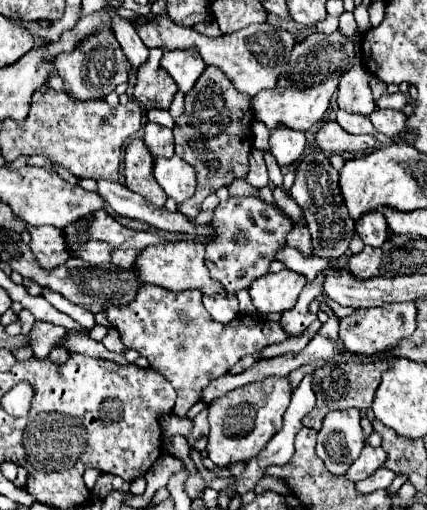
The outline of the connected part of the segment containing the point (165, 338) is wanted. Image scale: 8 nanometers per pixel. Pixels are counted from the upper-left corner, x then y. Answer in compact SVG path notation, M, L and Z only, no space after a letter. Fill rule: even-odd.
M146 284L128 306L110 306L106 318L120 332L126 348L138 350L148 358L150 368L162 372L178 392L174 416L186 418L188 410L200 400L202 390L216 378L224 376L242 356L256 354L270 344L278 344L291 336L282 332L278 322L266 322L248 314L236 316L230 324L212 320L202 304L202 294L174 294L166 288Z

